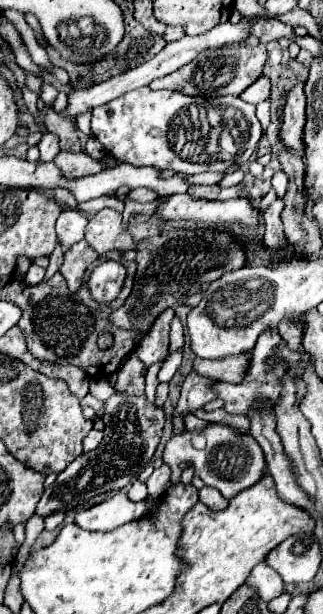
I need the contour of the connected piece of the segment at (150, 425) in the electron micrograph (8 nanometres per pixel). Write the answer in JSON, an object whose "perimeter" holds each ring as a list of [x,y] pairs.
{"perimeter":[[[114,393],[108,401],[98,401],[94,397],[86,397],[82,401],[84,405],[92,405],[94,411],[104,411],[104,439],[94,451],[82,453],[76,457],[60,475],[56,481],[44,489],[42,499],[36,507],[36,515],[48,517],[56,511],[70,511],[72,503],[70,499],[94,499],[104,493],[122,491],[128,487],[152,461],[152,455],[156,451],[156,445],[160,443],[162,425],[164,425],[164,411],[160,407],[154,407],[146,395],[132,397],[128,393]]]}

